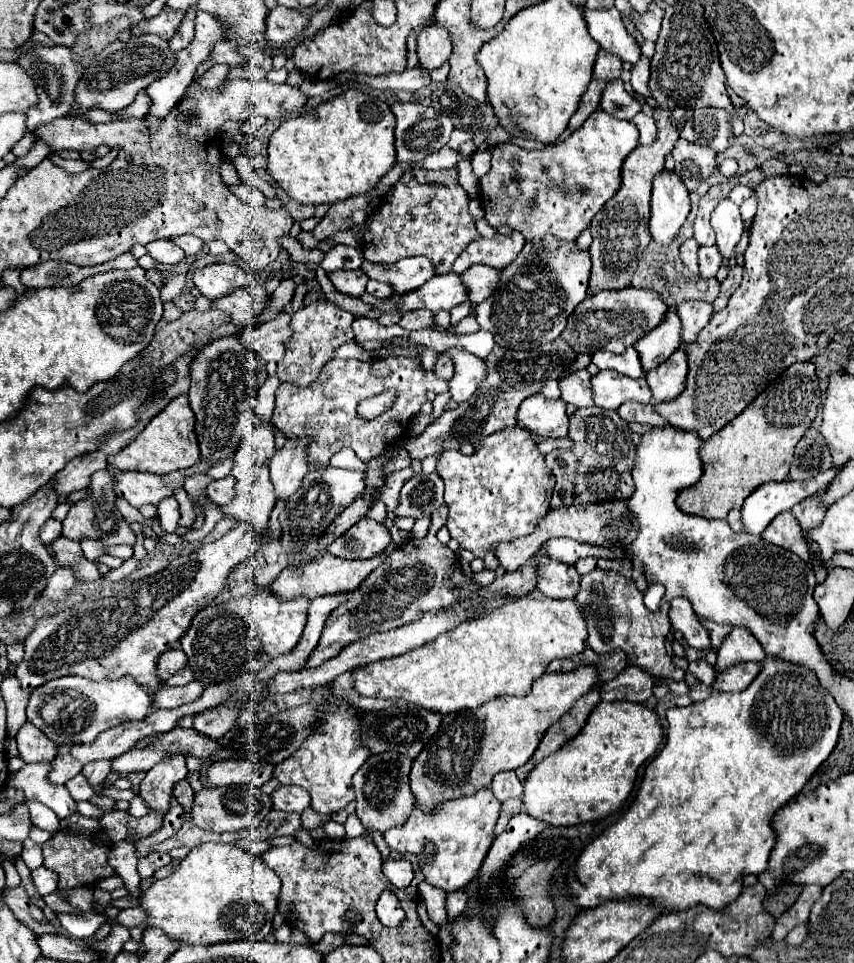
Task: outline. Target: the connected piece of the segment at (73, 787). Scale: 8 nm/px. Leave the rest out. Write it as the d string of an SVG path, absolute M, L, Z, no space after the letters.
M81 773L75 779L71 779L69 783L65 783L65 787L69 789L69 793L71 793L71 797L75 801L91 801L91 799L95 799L99 795L107 795L105 789L103 791L95 791Z

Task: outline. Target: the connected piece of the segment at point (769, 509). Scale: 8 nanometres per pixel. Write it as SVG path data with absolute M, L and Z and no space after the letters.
M829 469L807 481L787 479L777 483L763 483L743 503L743 509L741 509L743 531L751 535L761 535L765 527L779 513L789 511L795 503L825 489L833 479L835 479L835 469Z

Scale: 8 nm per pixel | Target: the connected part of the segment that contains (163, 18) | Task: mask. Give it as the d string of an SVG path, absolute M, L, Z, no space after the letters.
M163 7L159 15L155 15L151 19L143 19L137 25L133 25L133 31L155 33L163 39L171 39L183 17L185 17L185 11L173 11L169 7Z

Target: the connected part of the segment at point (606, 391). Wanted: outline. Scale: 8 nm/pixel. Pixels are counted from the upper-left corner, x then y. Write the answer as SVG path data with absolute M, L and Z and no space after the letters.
M599 371L593 379L593 401L601 409L619 409L625 401L649 403L651 391L645 379L629 379L617 371Z

